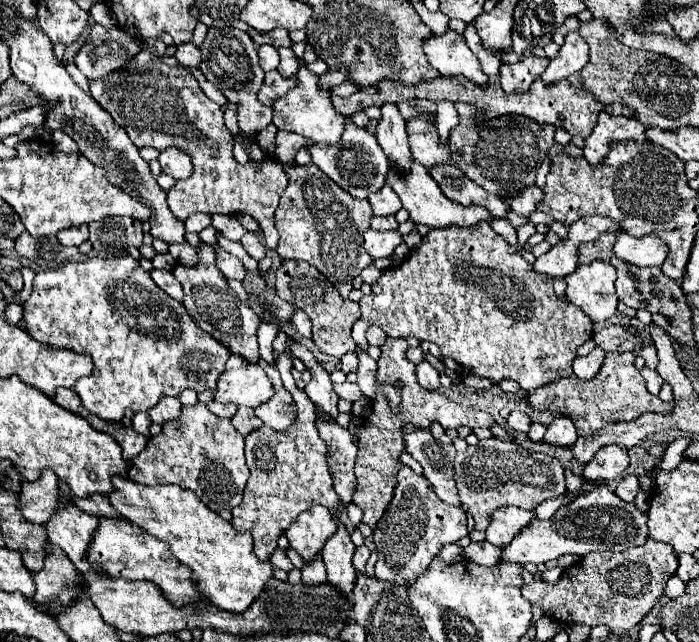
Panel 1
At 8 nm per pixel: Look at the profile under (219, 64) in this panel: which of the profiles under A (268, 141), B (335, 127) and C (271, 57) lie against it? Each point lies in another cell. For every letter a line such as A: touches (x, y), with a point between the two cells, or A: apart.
A: touches (263, 129)
B: touches (272, 114)
C: touches (259, 60)

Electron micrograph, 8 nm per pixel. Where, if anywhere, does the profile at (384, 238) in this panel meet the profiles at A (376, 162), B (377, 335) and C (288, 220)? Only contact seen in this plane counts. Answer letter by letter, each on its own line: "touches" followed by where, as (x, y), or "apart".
A: apart
B: apart
C: touches (364, 246)

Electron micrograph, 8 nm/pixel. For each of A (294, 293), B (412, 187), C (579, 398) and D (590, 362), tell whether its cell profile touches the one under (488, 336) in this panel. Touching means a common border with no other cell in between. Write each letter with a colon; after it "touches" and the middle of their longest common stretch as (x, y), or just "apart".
A: touches (359, 308)
B: touches (460, 225)
C: touches (551, 381)
D: touches (571, 364)

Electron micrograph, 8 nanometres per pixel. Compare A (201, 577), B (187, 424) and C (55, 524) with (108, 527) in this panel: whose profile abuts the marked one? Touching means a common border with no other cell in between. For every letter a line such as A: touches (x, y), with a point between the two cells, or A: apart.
A: touches (170, 552)
B: apart
C: touches (88, 544)

